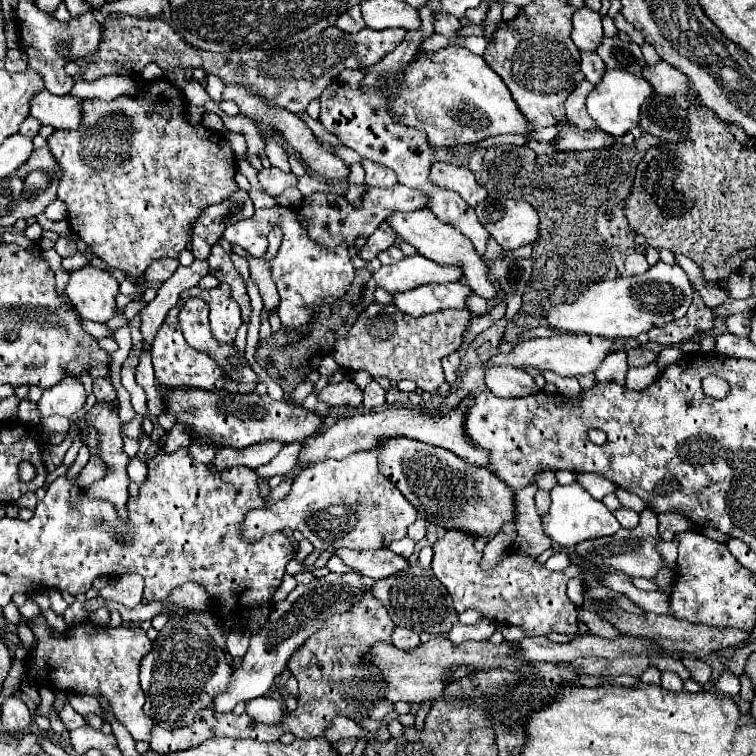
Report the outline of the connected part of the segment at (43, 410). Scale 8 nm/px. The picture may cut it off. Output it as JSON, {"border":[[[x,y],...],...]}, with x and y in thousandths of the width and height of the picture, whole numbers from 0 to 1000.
{"border":[[[87,495],[77,508],[58,516],[50,532],[50,542],[56,550],[79,548],[93,553],[98,545],[111,540],[111,534],[114,534],[114,516],[106,500],[101,500],[98,495],[95,497]]]}

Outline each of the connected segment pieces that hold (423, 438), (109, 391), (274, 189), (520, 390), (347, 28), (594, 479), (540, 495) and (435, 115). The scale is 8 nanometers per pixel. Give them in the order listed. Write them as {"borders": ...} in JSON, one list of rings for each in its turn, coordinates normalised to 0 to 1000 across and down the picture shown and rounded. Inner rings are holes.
{"borders":[[[[622,524],[622,529],[616,529],[616,534],[611,534],[611,540],[606,540],[606,545],[595,545],[585,553],[563,553],[563,550],[558,550],[556,542],[545,542],[545,540],[513,540],[508,545],[481,545],[481,548],[468,548],[463,553],[452,553],[442,563],[423,571],[421,577],[410,577],[399,585],[399,598],[394,601],[394,614],[399,614],[399,611],[415,614],[415,611],[423,611],[431,606],[450,608],[460,601],[468,601],[468,598],[476,598],[484,593],[497,593],[497,587],[503,587],[505,582],[548,579],[556,585],[566,585],[566,587],[590,593],[622,614],[646,616],[643,598],[632,598],[632,593],[622,593],[622,587],[616,587],[616,577],[611,577],[614,540],[624,534],[624,526],[627,524]]],[[[127,500],[124,503],[124,521],[130,529],[138,529],[138,532],[153,532],[153,519],[146,508],[143,500]]],[[[362,220],[347,222],[347,225],[341,228],[341,238],[344,238],[349,254],[354,254],[354,257],[362,259],[362,262],[370,259],[378,249],[392,246],[392,233],[389,233],[389,230],[378,230],[378,228],[373,228],[373,225],[362,222]]],[[[648,487],[643,495],[643,511],[661,526],[693,526],[712,519],[706,500],[685,487]]],[[[476,8],[463,11],[463,16],[455,16],[455,19],[444,26],[442,34],[450,37],[450,40],[455,40],[455,42],[463,42],[463,45],[468,45],[468,42],[484,37],[484,29],[481,29],[481,24],[479,24]]],[[[765,626],[763,636],[775,646],[775,651],[780,651],[780,656],[791,661],[796,661],[802,653],[812,652],[812,648],[817,646],[812,638],[786,626]]],[[[712,648],[712,651],[709,651],[709,675],[712,675],[712,680],[714,680],[717,685],[725,683],[725,672],[728,672],[728,653]]],[[[608,61],[585,63],[579,69],[563,69],[563,74],[548,82],[545,90],[537,93],[534,108],[529,111],[524,127],[516,132],[516,148],[524,153],[524,159],[532,159],[532,164],[563,172],[574,196],[601,196],[608,190],[624,190],[661,177],[685,177],[698,183],[706,175],[701,159],[696,159],[696,153],[688,148],[664,103],[643,85],[638,74],[630,74],[619,63]]]]}

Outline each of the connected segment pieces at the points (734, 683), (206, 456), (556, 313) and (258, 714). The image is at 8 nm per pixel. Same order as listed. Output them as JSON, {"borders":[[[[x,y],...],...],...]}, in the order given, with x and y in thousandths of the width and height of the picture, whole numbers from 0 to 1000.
{"borders":[[[[963,884],[955,889],[952,899],[950,899],[950,913],[955,918],[966,918],[966,921],[974,921],[979,915],[979,899],[976,894],[971,894]]],[[[253,586],[250,590],[251,603],[257,606],[261,611],[269,614],[276,614],[284,606],[286,599],[294,591],[287,591],[284,589],[276,589],[272,586]]],[[[873,344],[854,362],[780,376],[759,399],[730,405],[722,426],[743,439],[788,442],[796,447],[841,447],[862,431],[902,421],[915,402],[915,389],[907,360],[894,349],[878,349]]],[[[344,921],[336,926],[328,926],[325,944],[331,944],[336,952],[347,958],[373,958],[378,939],[376,931],[360,921]]]]}

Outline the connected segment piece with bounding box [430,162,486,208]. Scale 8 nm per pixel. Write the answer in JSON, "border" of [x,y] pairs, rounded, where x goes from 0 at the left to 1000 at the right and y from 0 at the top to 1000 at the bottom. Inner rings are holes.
{"border":[[[574,214],[571,217],[571,228],[569,228],[569,238],[579,249],[606,254],[616,265],[616,270],[622,270],[624,275],[635,265],[643,262],[643,251],[638,246],[632,246],[627,230],[619,222],[606,220],[606,217]]]}

